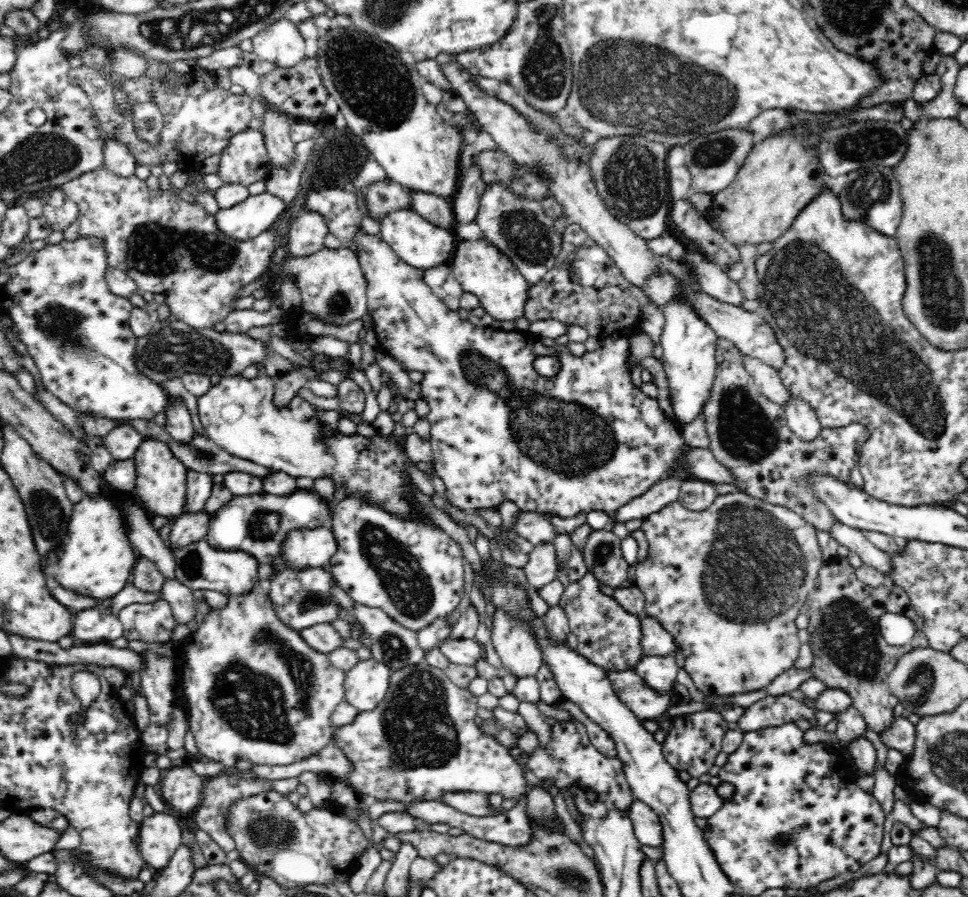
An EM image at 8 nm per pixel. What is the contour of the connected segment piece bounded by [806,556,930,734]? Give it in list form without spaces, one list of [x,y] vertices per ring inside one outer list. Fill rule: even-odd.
[[[848,556],[842,558],[833,558],[822,565],[819,570],[816,584],[811,588],[807,596],[807,603],[810,605],[807,615],[809,625],[809,645],[813,652],[814,662],[811,665],[811,671],[815,679],[818,679],[826,687],[839,689],[846,692],[852,698],[853,706],[860,712],[865,719],[867,727],[877,732],[883,733],[890,730],[894,722],[894,708],[899,703],[898,698],[890,693],[889,677],[894,670],[899,658],[902,658],[906,652],[914,648],[928,648],[928,637],[925,635],[922,618],[916,613],[916,609],[910,604],[908,593],[894,584],[882,584],[880,588],[872,588],[864,584],[855,573],[855,568],[849,561]],[[885,612],[903,614],[914,623],[915,634],[913,639],[904,646],[892,646],[888,644],[882,636],[879,627],[879,616]]]

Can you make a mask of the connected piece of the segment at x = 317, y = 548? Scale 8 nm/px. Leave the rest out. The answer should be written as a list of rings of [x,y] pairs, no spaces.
[[[330,526],[290,530],[282,544],[282,554],[272,562],[273,571],[296,567],[307,569],[328,565],[338,550],[336,537]]]

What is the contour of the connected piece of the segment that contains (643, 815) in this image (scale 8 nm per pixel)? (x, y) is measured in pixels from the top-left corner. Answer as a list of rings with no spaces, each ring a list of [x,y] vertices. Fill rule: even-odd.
[[[634,799],[629,808],[630,821],[640,844],[646,846],[661,846],[664,829],[655,812],[644,802]]]

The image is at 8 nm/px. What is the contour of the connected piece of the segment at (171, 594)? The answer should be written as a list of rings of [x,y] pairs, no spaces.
[[[165,579],[161,594],[169,602],[176,622],[186,624],[196,617],[193,590],[174,579]]]

